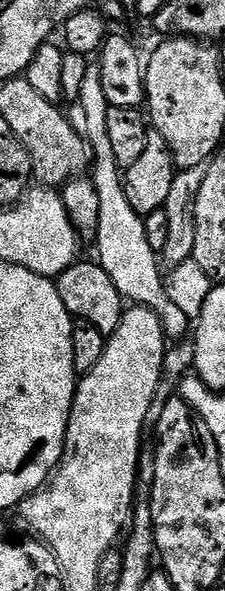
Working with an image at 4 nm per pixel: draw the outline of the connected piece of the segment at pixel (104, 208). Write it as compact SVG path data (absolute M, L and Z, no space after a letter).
M90 64L87 75L83 79L83 91L79 102L81 113L85 116L83 136L91 150L91 180L95 183L95 191L99 191L99 227L95 248L96 260L111 275L111 283L121 290L122 298L137 307L153 310L161 320L166 338L176 343L190 336L191 321L183 315L182 309L168 297L166 278L162 275L162 262L159 255L151 247L147 239L145 219L127 203L123 171L115 159L115 151L111 151L111 134L107 132L107 111L111 108L107 95L103 95L103 75L100 64Z

